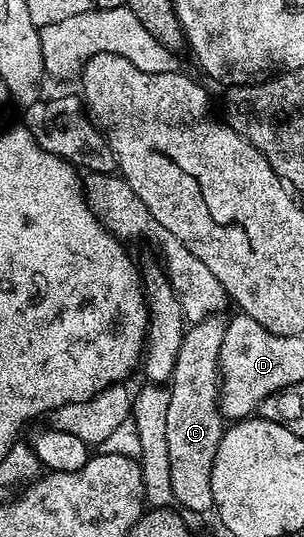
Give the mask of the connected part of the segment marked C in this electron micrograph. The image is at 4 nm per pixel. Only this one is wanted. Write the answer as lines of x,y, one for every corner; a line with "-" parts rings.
218,315
193,322
180,343
180,355
176,355
176,367
168,382
170,398
165,438
172,490
177,504
183,510
191,509
194,513
206,513
214,509
212,463
224,432
224,418
218,407
218,352
220,343
224,341
225,330
226,321

